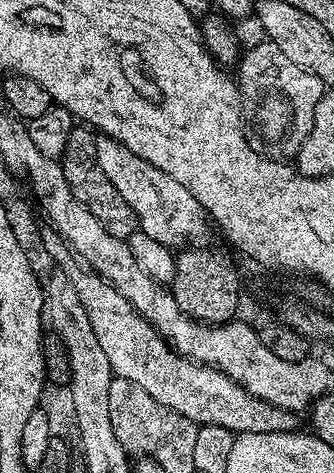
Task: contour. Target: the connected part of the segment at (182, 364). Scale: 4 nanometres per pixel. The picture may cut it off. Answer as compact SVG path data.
M86 275L74 277L77 294L81 294L81 306L85 306L85 314L89 314L89 323L93 325L93 334L97 334L97 343L103 347L105 358L109 358L109 366L114 375L129 378L131 382L137 382L137 386L141 386L141 390L145 390L145 394L149 394L151 398L157 398L157 402L161 402L161 406L171 408L197 425L221 426L234 434L288 431L289 414L284 408L278 408L249 394L249 390L245 390L242 384L229 378L219 368L212 368L210 364L201 364L198 360L189 360L186 356L180 356L173 350L170 343L166 344L159 337L162 336L160 329L144 318L112 284L107 283L101 276Z

